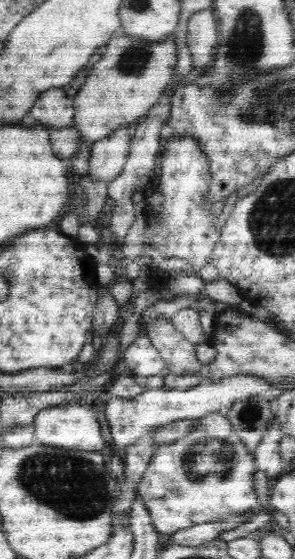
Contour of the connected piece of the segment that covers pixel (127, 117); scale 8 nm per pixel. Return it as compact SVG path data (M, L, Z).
M126 33L120 37L113 37L106 45L105 54L91 69L84 85L80 87L80 91L73 99L75 107L73 125L80 134L80 143L84 142L87 147L91 147L95 141L108 137L116 129L124 125L135 126L139 123L152 106L158 103L166 85L172 81L177 62L176 50L174 34L166 36L164 41L146 41Z

